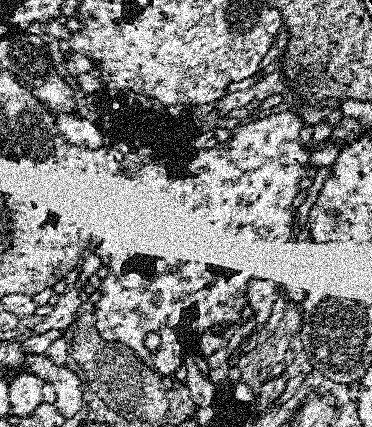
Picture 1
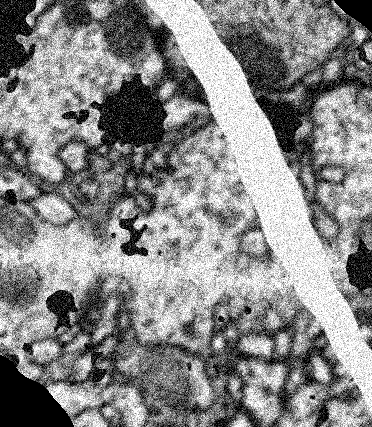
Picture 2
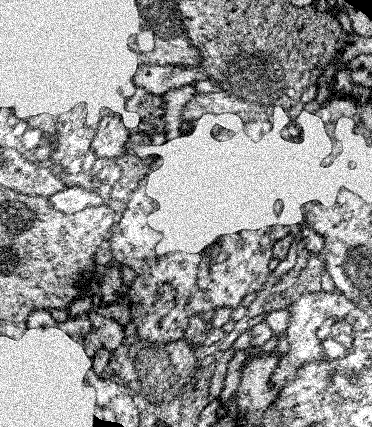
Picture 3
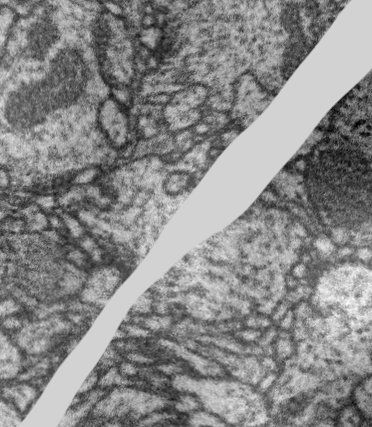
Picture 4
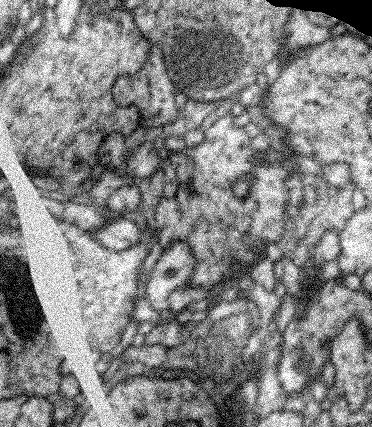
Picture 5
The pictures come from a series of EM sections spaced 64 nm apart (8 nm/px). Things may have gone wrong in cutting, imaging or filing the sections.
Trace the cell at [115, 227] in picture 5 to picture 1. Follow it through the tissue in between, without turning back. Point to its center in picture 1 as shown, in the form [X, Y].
[85, 134]

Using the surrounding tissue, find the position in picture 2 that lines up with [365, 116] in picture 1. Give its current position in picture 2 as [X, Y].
[323, 77]

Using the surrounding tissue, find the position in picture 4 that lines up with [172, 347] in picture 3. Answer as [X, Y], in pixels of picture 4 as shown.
[69, 276]

